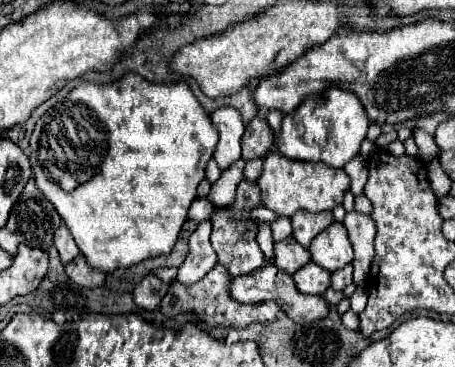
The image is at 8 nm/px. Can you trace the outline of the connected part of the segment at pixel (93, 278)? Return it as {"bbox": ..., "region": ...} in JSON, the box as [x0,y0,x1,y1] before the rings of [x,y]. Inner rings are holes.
{"bbox":[65,255,105,289],"region":[[[79,255],[75,261],[71,261],[71,263],[65,267],[65,271],[67,271],[67,275],[69,275],[77,285],[89,287],[89,289],[99,287],[99,285],[103,285],[103,281],[105,281],[105,273],[99,271],[99,269],[93,269],[83,255]]]}

